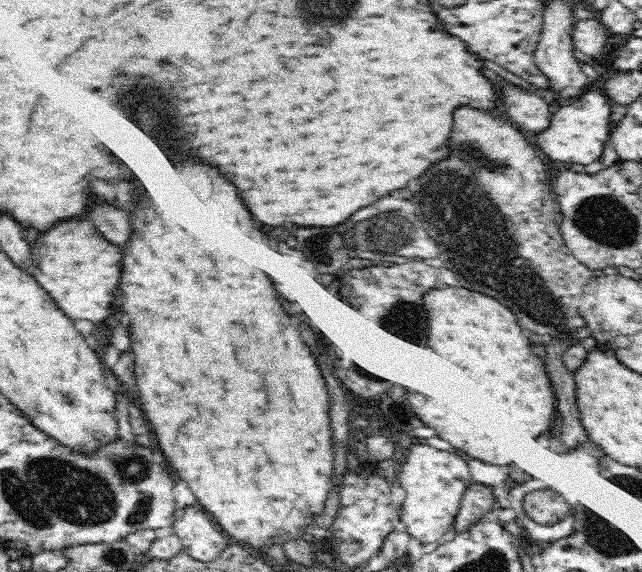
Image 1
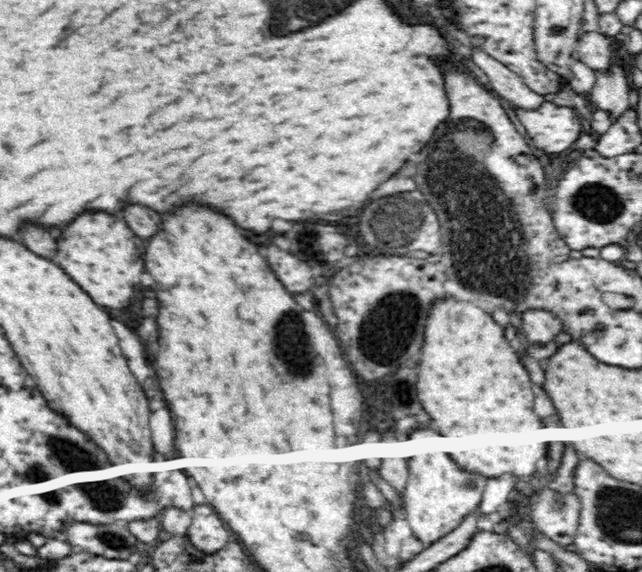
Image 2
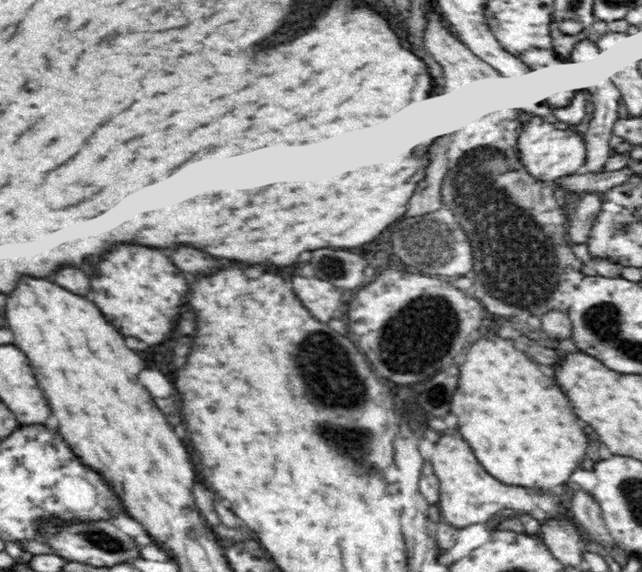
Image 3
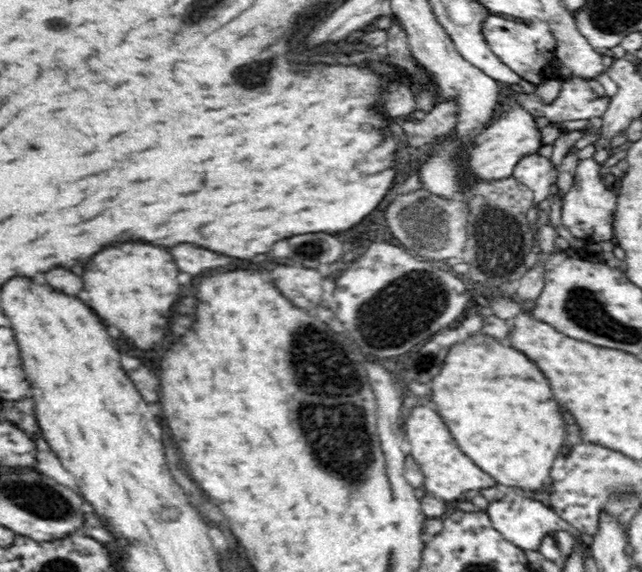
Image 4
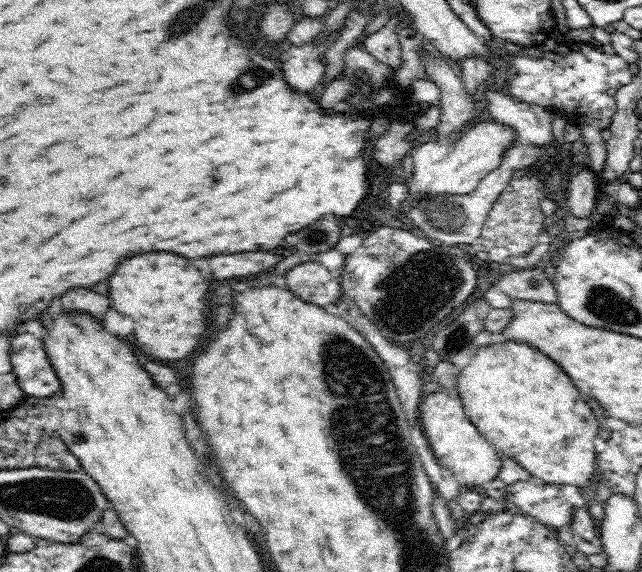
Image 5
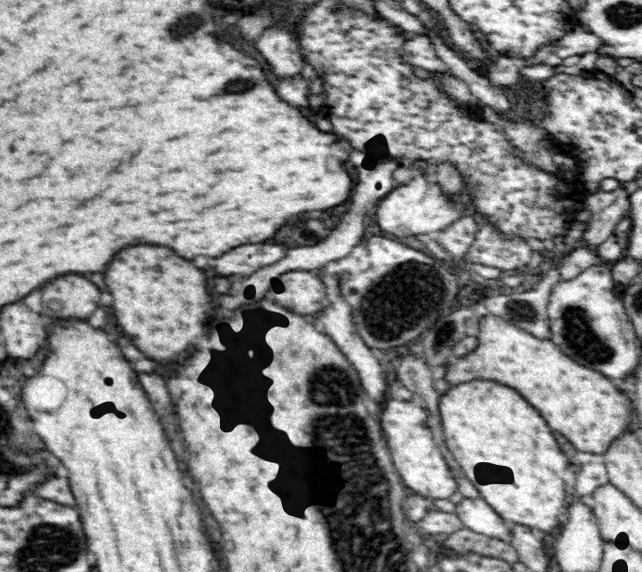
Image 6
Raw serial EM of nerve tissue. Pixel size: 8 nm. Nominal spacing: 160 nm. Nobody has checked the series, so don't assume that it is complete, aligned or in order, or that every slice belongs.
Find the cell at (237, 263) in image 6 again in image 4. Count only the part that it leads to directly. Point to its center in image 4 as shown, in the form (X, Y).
(191, 261)

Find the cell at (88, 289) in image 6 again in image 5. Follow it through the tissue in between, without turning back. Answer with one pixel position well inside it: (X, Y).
(78, 300)

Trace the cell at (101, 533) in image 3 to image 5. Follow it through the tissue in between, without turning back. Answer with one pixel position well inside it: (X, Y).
(61, 506)

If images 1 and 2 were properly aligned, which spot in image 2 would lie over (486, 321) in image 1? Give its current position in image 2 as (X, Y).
(470, 323)

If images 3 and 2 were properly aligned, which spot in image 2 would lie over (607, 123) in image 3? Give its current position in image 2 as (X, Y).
(588, 102)

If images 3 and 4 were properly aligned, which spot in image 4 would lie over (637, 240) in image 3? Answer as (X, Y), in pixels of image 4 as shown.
(604, 228)

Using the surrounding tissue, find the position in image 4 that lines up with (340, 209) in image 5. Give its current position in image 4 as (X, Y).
(336, 218)

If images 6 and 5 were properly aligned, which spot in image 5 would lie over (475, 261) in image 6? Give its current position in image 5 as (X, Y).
(487, 236)

